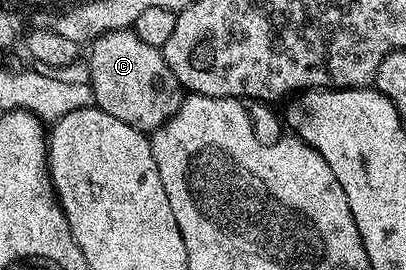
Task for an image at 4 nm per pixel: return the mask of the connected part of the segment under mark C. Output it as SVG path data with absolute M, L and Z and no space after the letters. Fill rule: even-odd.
M133 29L105 31L103 35L96 36L89 47L90 76L88 76L88 82L94 91L94 102L98 110L137 127L143 133L150 133L161 127L171 114L170 102L174 99L174 87L176 88L176 80L161 50L146 44L145 41L140 41L140 37Z

